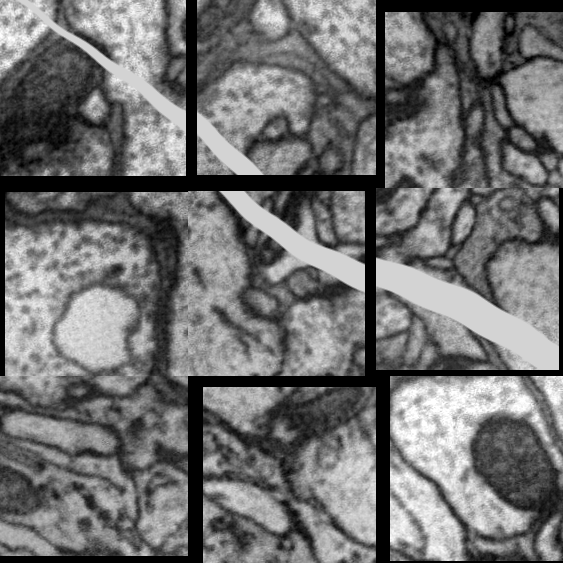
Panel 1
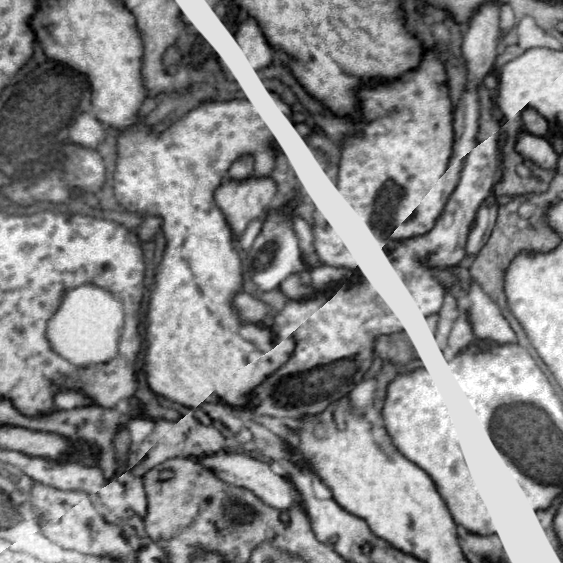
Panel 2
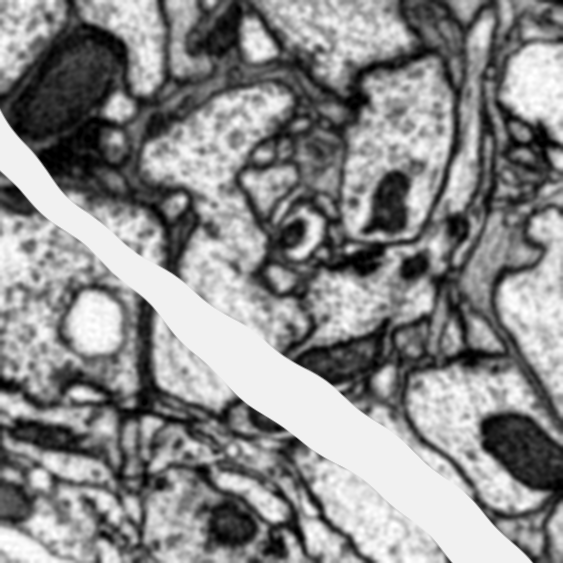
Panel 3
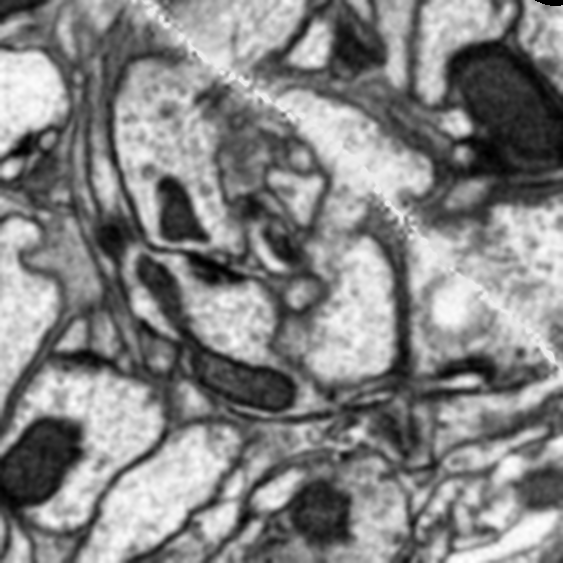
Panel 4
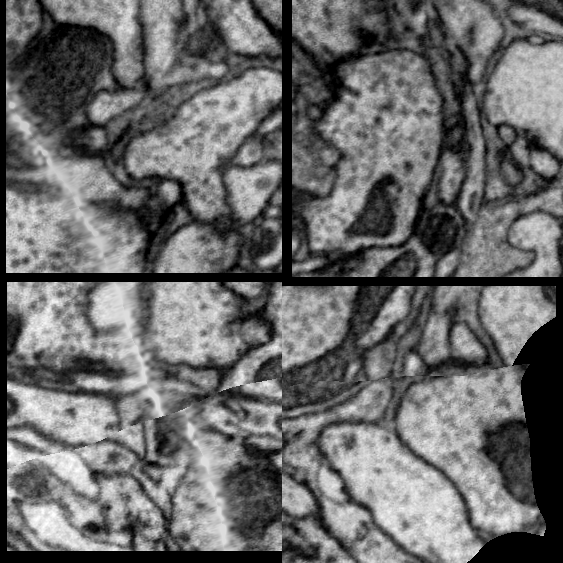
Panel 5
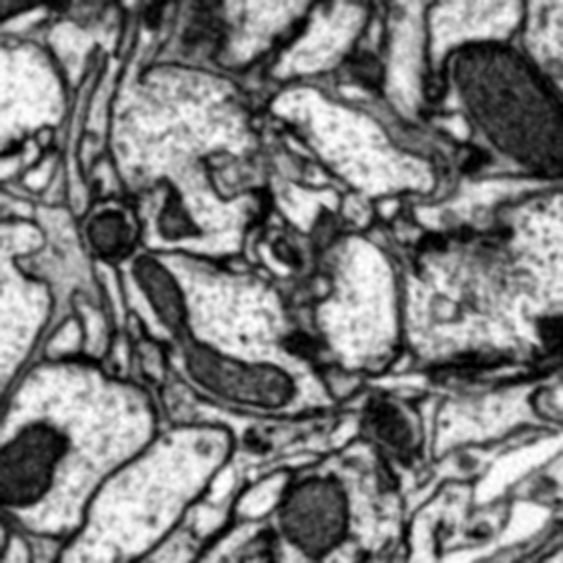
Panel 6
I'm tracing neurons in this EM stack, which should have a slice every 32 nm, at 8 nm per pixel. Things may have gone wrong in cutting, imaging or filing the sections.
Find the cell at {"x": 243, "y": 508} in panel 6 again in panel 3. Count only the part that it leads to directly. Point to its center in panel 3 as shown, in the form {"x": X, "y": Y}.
{"x": 275, "y": 509}

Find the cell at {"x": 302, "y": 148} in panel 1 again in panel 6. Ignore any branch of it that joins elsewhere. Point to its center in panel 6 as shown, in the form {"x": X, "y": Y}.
{"x": 300, "y": 200}

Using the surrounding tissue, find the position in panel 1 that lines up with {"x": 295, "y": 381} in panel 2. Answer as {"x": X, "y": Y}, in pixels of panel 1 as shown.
{"x": 303, "y": 405}

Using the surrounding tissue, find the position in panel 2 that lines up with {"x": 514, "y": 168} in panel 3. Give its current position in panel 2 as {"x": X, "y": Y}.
{"x": 530, "y": 161}

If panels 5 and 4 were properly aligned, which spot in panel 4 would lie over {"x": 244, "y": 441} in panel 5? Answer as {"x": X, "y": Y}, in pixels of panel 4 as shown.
{"x": 330, "y": 458}

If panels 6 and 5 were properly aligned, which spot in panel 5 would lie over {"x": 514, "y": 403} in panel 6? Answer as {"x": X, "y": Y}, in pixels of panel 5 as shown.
{"x": 38, "y": 406}

